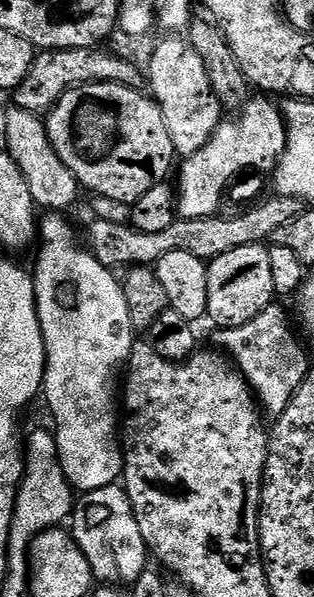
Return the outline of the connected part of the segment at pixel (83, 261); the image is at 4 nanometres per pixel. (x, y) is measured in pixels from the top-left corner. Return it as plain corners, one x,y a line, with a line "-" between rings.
66,215
44,216
47,217
44,220
42,217
37,232
41,241
38,245
39,261
33,267
35,305
47,351
47,369
43,375
41,392
44,397
47,395
47,408
55,419
53,431
65,478
76,493
82,494
114,484
123,474
121,404
117,399
117,384
115,388
114,380
118,372
120,375
131,353
133,329
120,277
112,269
101,266
101,262
97,262
97,258
84,247
81,240
79,245
75,228
66,220

